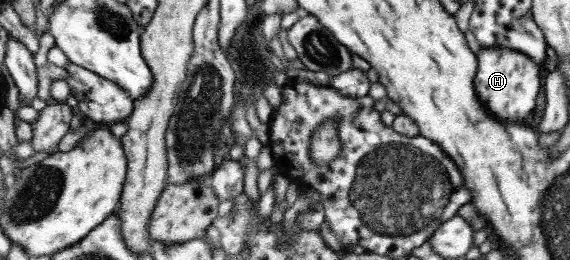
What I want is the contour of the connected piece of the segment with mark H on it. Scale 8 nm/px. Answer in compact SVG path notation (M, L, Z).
M482 47L478 51L477 59L476 93L481 105L491 115L494 114L494 118L523 122L534 108L536 94L540 90L539 65L530 57L504 47L496 49Z

